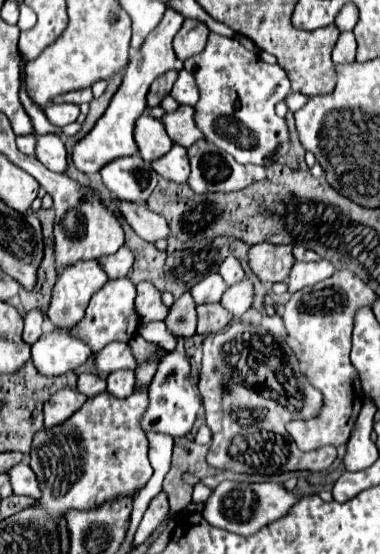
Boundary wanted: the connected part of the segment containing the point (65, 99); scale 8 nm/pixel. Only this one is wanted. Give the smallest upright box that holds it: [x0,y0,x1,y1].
[53,89,93,103]

